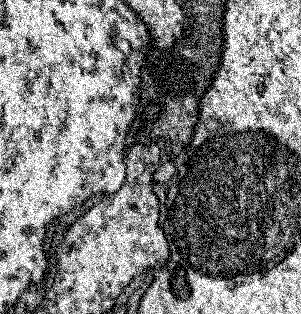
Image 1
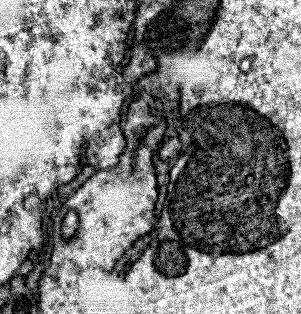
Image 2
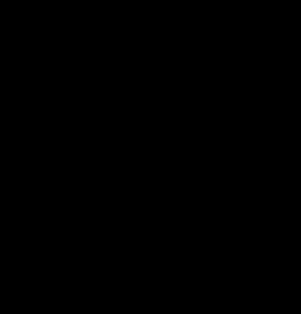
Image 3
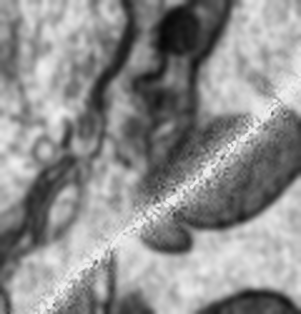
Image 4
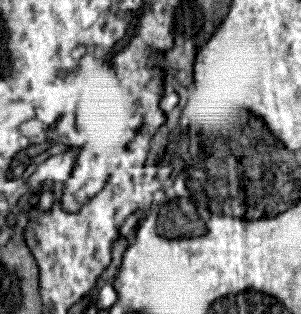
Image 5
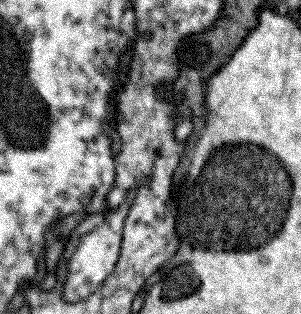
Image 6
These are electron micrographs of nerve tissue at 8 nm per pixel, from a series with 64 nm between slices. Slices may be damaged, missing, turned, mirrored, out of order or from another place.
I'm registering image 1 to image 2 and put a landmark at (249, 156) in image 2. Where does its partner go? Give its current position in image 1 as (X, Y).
(266, 193)

